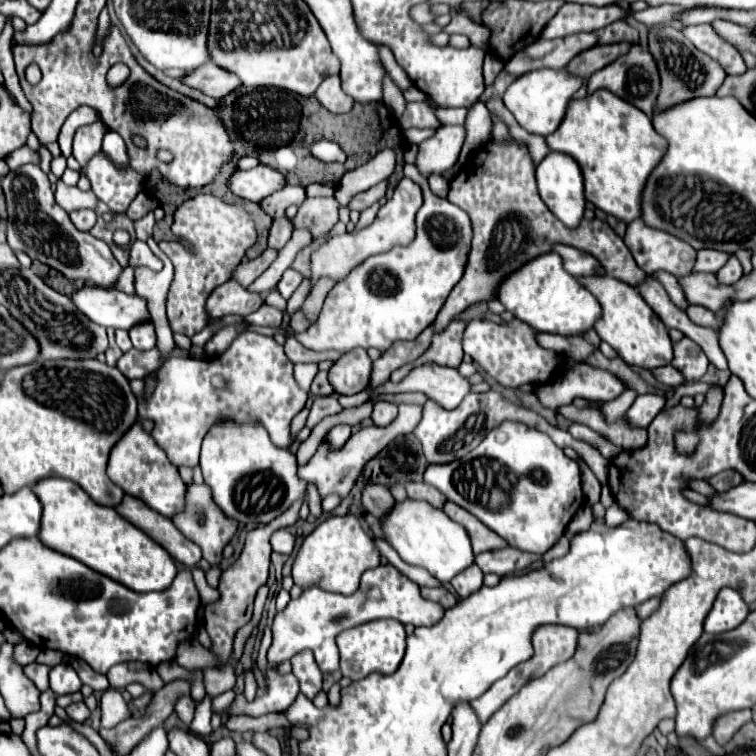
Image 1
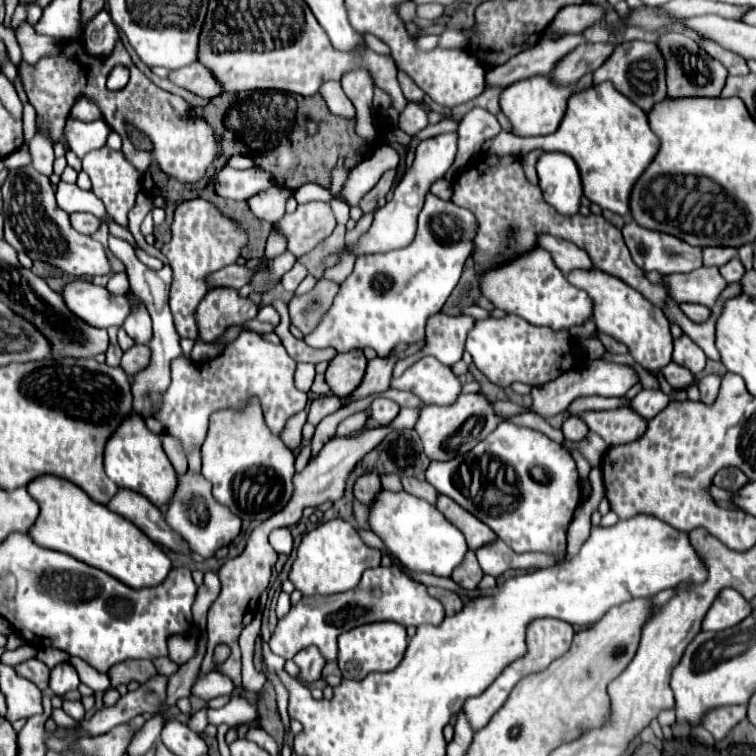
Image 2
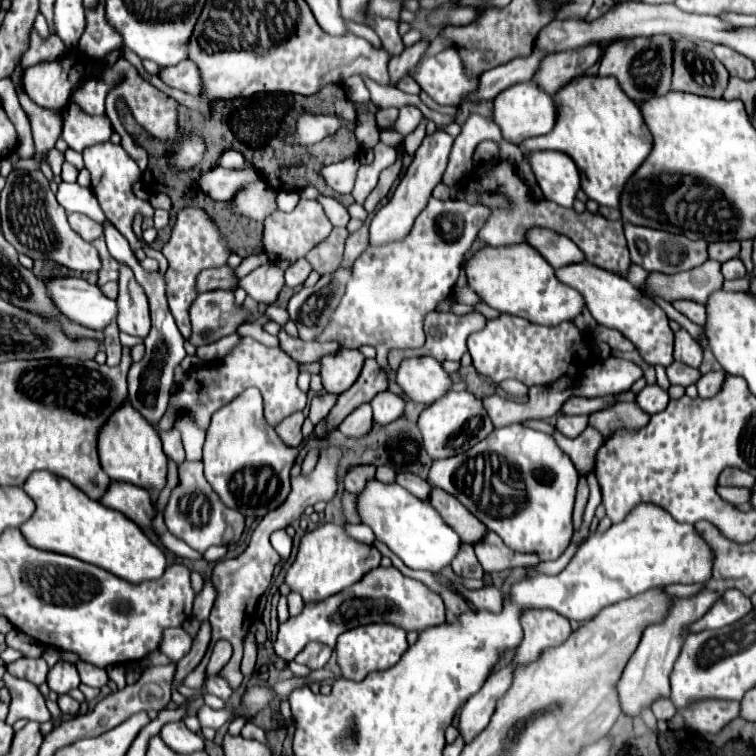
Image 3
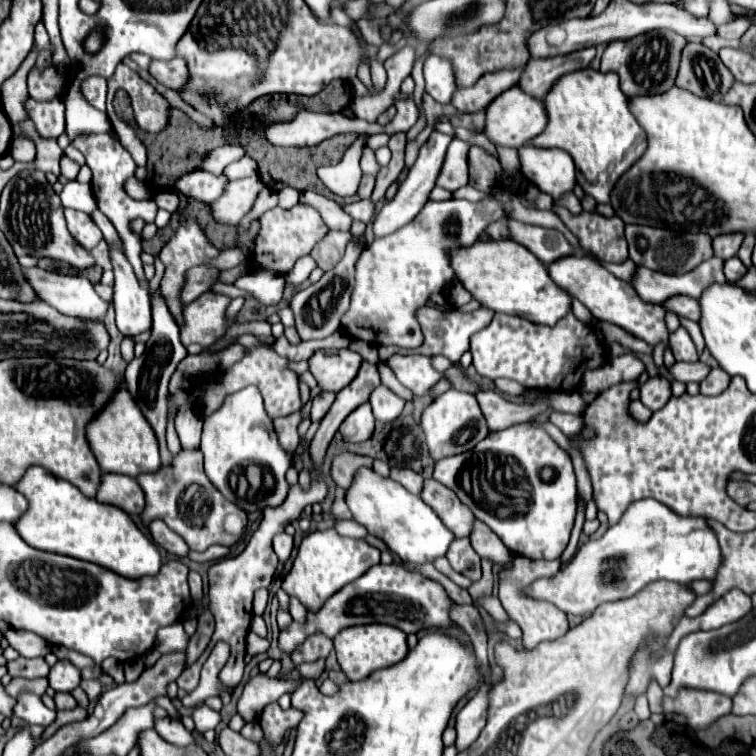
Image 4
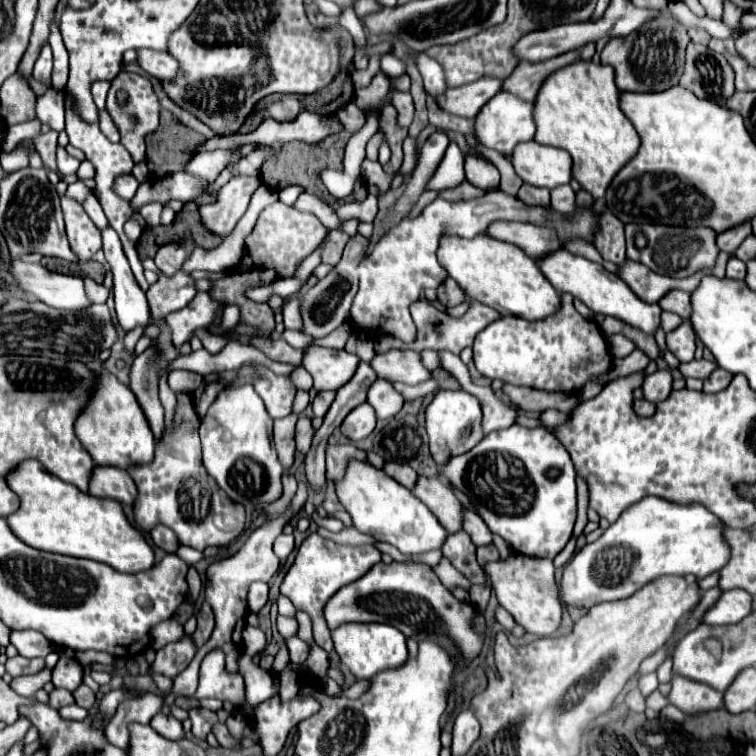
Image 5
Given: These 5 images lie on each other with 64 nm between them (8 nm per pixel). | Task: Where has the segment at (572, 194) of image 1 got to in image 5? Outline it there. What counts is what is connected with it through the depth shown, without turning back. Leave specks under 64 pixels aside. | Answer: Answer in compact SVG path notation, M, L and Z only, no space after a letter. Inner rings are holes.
M536 140L516 144L510 158L514 172L532 186L556 188L572 178L572 158L562 148L544 146Z

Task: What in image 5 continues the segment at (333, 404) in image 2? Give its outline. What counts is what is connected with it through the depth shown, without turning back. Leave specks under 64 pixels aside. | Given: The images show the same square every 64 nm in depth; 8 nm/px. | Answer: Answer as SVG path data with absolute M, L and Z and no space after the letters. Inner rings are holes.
M318 392L314 402L312 402L312 410L314 410L314 416L324 416L330 408L330 404L334 402L334 392Z

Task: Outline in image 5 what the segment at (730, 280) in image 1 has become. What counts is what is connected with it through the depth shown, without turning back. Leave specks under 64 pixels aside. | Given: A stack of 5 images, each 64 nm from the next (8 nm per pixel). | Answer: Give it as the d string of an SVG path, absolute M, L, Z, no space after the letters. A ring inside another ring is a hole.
M732 256L728 260L728 266L726 266L726 276L728 278L738 278L738 280L746 278L746 264L742 260L738 260L736 256Z

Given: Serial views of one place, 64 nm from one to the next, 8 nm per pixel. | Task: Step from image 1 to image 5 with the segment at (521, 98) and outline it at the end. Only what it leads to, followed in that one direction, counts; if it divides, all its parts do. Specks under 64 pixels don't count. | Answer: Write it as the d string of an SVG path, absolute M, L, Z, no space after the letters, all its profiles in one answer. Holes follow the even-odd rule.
M498 92L476 114L476 122L474 122L474 132L472 134L478 140L478 144L496 150L502 156L510 156L510 152L514 150L514 146L518 142L528 142L528 140L534 138L536 126L534 126L534 120L532 120L532 108L534 108L532 102L524 102L524 100L518 100L512 94Z

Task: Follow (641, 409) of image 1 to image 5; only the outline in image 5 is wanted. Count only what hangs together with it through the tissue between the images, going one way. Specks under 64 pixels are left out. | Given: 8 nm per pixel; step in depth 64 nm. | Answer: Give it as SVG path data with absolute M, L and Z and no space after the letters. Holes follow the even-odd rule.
M656 370L654 374L648 374L642 384L642 390L644 390L646 400L658 404L672 390L672 374L668 370Z

